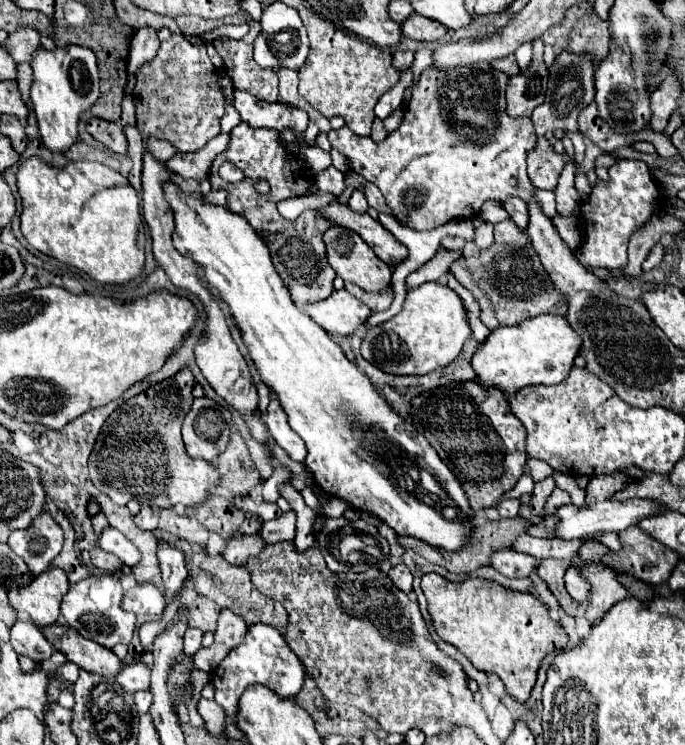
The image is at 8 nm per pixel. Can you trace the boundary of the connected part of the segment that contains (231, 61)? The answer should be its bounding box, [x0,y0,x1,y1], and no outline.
[214,20,279,102]

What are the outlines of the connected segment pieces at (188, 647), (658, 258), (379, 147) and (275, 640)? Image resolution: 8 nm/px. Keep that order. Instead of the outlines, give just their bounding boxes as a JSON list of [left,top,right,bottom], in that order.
[[184,628,202,656],[644,244,664,272],[328,62,558,232],[210,624,306,720]]

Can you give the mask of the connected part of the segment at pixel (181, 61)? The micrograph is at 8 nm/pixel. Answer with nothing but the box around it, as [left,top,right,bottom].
[134,32,224,152]

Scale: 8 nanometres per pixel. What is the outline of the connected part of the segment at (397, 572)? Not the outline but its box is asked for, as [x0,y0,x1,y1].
[388,564,412,594]

